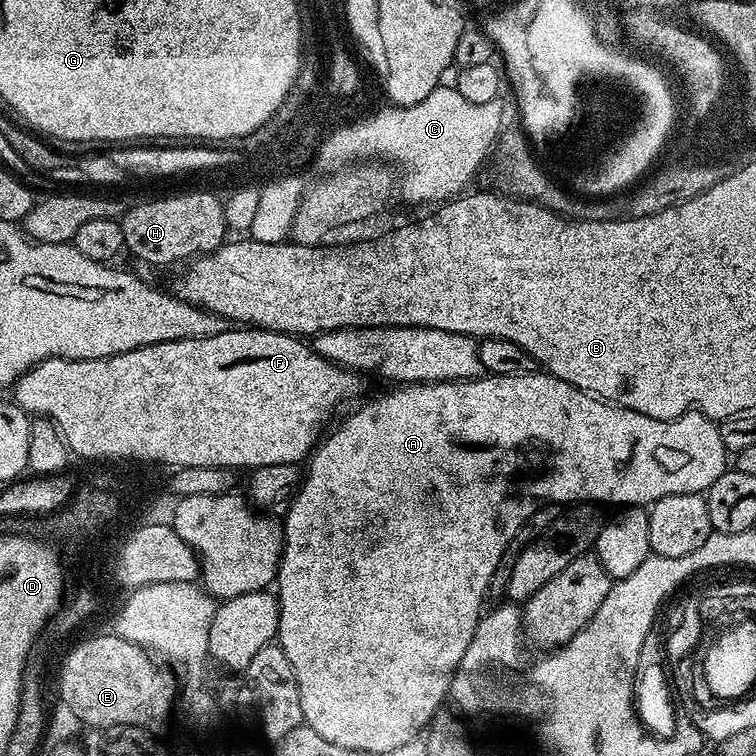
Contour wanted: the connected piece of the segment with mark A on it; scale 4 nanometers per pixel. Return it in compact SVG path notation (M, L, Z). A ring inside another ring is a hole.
M533 370L531 372L522 372L519 376L494 376L491 374L481 375L475 380L439 380L436 384L400 384L392 386L389 392L384 392L381 396L376 396L373 400L368 400L361 406L357 412L352 412L344 421L341 422L340 428L336 428L332 433L329 431L312 449L306 460L306 471L304 472L304 483L300 492L297 494L292 503L286 509L288 517L282 520L284 530L284 549L280 555L280 568L276 571L274 581L274 592L280 602L280 630L278 633L278 643L280 649L290 658L290 666L296 675L296 685L298 694L302 702L302 714L304 715L304 724L313 728L326 742L334 742L334 746L346 746L350 750L366 750L370 754L383 752L389 754L397 750L398 746L405 745L406 742L417 739L427 729L428 723L437 712L441 711L440 704L445 699L449 699L450 693L454 687L452 679L458 676L460 672L460 663L466 654L466 646L474 638L474 630L478 626L482 615L482 609L485 607L484 595L488 592L488 587L492 584L492 575L496 572L496 567L500 564L500 559L504 556L504 551L508 548L508 543L519 537L520 529L538 510L546 503L567 506L575 500L584 500L580 502L592 502L588 500L597 500L600 504L616 504L615 506L651 506L657 500L673 496L674 494L697 494L707 493L709 486L714 483L719 476L729 467L730 453L724 447L722 434L720 433L717 421L711 420L709 416L703 416L701 412L690 411L684 415L674 418L673 420L659 420L658 418L646 418L646 414L638 414L629 408L622 408L619 404L613 404L609 401L599 399L592 395L591 392L583 392L580 388L570 386L570 382L562 382L557 376L550 376L543 370Z

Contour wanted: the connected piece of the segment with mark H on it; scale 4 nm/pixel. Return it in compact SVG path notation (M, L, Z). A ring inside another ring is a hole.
M184 192L181 196L164 196L161 200L148 200L145 204L134 205L133 208L131 205L124 215L119 217L124 247L129 253L132 251L138 259L145 260L148 264L157 264L160 268L166 267L167 264L176 264L179 260L188 262L197 256L209 255L226 240L224 207L221 197L216 197L212 192Z

